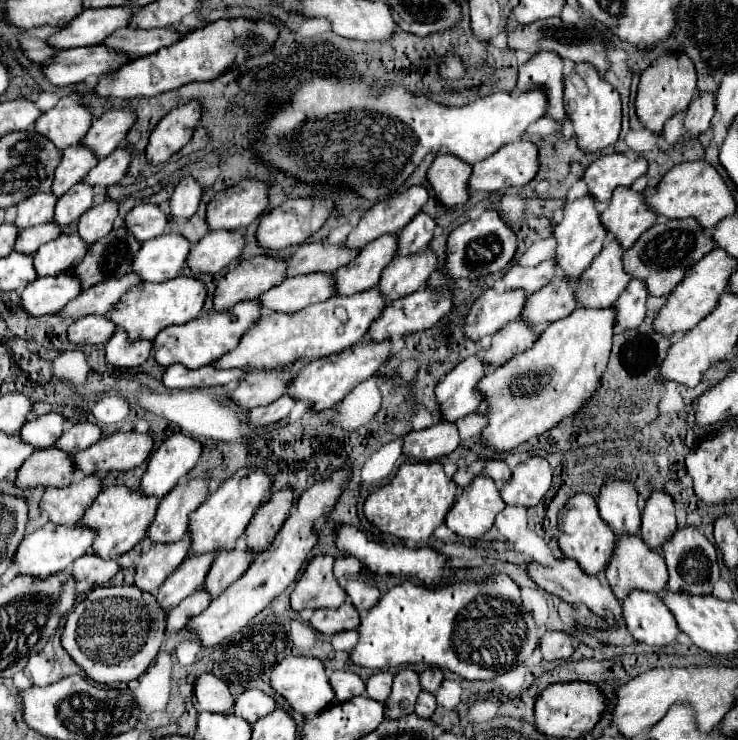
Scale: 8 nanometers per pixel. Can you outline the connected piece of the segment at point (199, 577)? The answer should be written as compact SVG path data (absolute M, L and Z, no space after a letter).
M202 554L186 558L160 586L156 600L162 606L162 610L170 610L178 606L186 596L190 596L194 590L198 590L210 570L210 564L216 554Z

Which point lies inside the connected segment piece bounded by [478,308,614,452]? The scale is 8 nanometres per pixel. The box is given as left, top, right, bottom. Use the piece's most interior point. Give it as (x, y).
(532, 392)

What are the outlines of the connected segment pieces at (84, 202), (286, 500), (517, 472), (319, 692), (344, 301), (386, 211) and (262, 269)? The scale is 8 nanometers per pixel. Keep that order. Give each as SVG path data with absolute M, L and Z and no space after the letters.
M78 182L76 186L72 186L56 202L54 224L62 226L62 228L70 226L74 220L78 220L92 206L92 198L94 198L94 192L92 192L90 186L86 186L82 182Z
M284 488L280 492L274 492L270 502L258 508L254 518L246 526L246 548L252 554L260 554L270 546L290 514L292 500L294 492L290 488Z
M532 456L528 462L512 470L510 482L500 490L500 496L510 506L536 506L552 484L552 470L546 458Z
M286 656L270 674L270 686L288 702L288 706L298 714L318 714L326 710L334 700L334 690L328 682L324 664L318 658L308 656Z
M370 288L366 292L354 296L332 296L324 302L312 304L300 312L284 314L284 312L270 312L262 314L250 330L242 336L242 342L214 362L216 368L256 368L256 370L272 370L272 368L288 368L292 370L294 364L324 358L336 352L344 352L354 344L362 342L370 324L378 314L384 310L386 302L378 288Z
M412 186L402 194L374 204L358 222L358 226L344 240L346 248L364 248L368 242L384 236L398 234L426 204L428 192L422 186Z
M256 256L240 262L234 270L226 272L214 290L214 310L232 310L238 302L256 300L286 276L286 260Z

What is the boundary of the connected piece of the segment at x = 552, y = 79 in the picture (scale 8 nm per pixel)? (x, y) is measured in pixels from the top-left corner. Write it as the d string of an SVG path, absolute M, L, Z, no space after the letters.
M538 52L532 60L520 66L518 72L518 90L544 90L548 98L546 106L546 118L552 118L556 122L566 120L564 112L564 76L562 76L562 58L558 54L550 52Z

